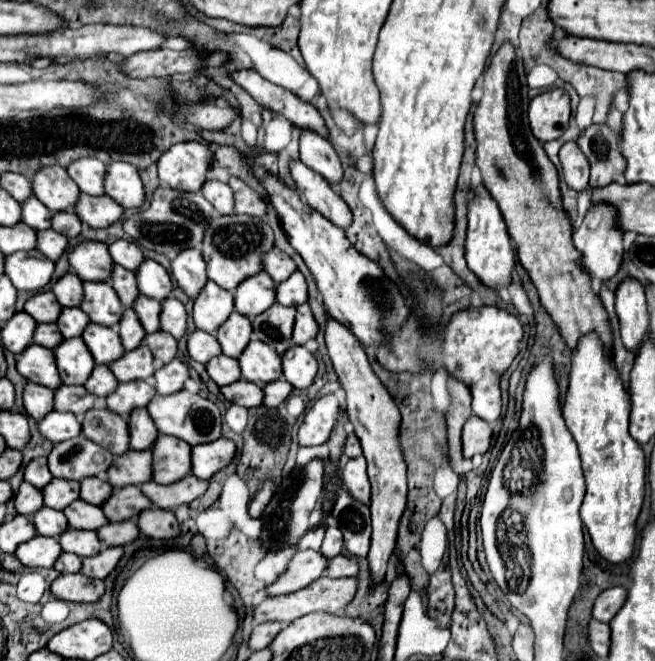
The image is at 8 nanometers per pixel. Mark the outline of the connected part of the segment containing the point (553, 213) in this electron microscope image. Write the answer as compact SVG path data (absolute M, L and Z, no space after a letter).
M505 41L483 73L483 99L473 113L477 167L481 169L487 191L501 209L509 235L517 243L519 263L529 273L541 305L559 327L569 349L573 351L579 337L589 331L597 331L603 343L611 347L607 313L587 273L577 265L581 255L571 243L571 223L561 207L557 169L543 151L543 143L529 129L527 91L523 59L517 55L515 45Z

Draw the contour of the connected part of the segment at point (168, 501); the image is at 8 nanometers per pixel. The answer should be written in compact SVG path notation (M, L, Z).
M187 475L181 481L171 485L159 485L159 483L147 481L141 485L141 491L145 493L145 497L151 499L155 507L173 509L201 497L207 491L207 481L201 481L195 475Z

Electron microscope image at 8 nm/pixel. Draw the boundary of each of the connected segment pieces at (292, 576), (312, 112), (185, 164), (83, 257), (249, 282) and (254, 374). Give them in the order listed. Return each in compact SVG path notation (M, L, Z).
M313 549L297 551L293 555L293 559L289 561L287 571L283 575L279 575L279 579L273 581L265 591L269 597L299 591L299 589L307 587L311 581L319 579L323 575L325 567L327 567L327 561L319 551L313 551Z
M253 69L235 71L229 77L239 87L243 87L259 105L285 115L299 129L315 131L315 133L319 133L319 135L323 135L327 139L327 127L325 127L323 117L319 115L319 111L313 105L309 105L307 101L299 99L295 93L291 93L291 91L263 79Z
M177 143L157 161L159 181L177 191L199 191L211 157L205 143Z
M81 241L69 251L69 265L83 281L107 281L113 259L101 241Z
M265 271L251 275L249 279L241 281L239 287L235 289L235 309L241 315L247 315L249 319L257 317L273 303L275 303L275 283Z
M251 341L245 351L239 355L239 367L243 379L251 383L269 383L275 381L283 375L281 371L281 359L273 351L273 347L261 343L261 341Z

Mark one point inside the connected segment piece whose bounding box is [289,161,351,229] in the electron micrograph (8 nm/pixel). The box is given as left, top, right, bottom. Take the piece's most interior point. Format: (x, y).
(316, 190)

